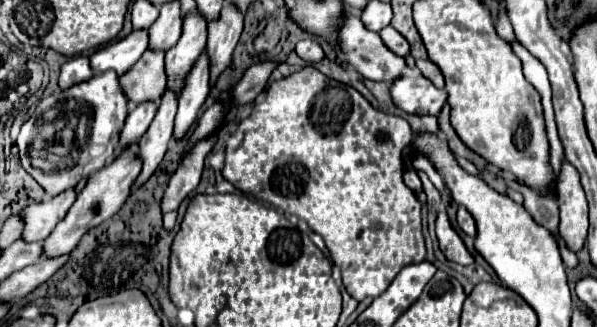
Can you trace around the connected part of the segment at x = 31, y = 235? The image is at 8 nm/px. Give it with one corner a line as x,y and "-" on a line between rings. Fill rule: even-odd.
67,190
51,200
25,206
23,208
23,218
25,218
23,240
45,240
53,232
55,224
67,214
73,202
75,202
75,192

